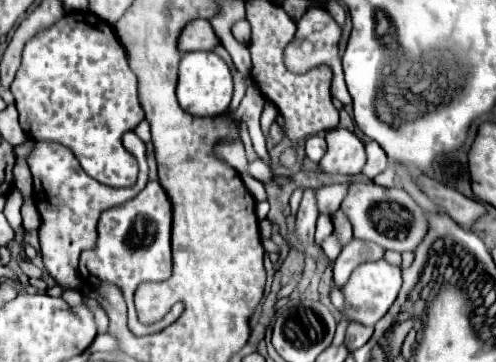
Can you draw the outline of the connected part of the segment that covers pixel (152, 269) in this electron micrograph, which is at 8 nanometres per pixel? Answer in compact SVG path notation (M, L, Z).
M147 182L145 190L139 192L133 200L117 208L109 208L101 214L97 246L93 250L85 250L79 260L79 268L85 274L85 280L89 280L91 284L107 280L123 290L129 310L129 330L135 336L145 336L163 330L165 326L173 324L185 310L185 306L177 302L161 322L143 326L137 320L137 312L133 306L133 292L137 284L145 280L167 280L171 276L171 218L173 210L167 192L159 182Z

